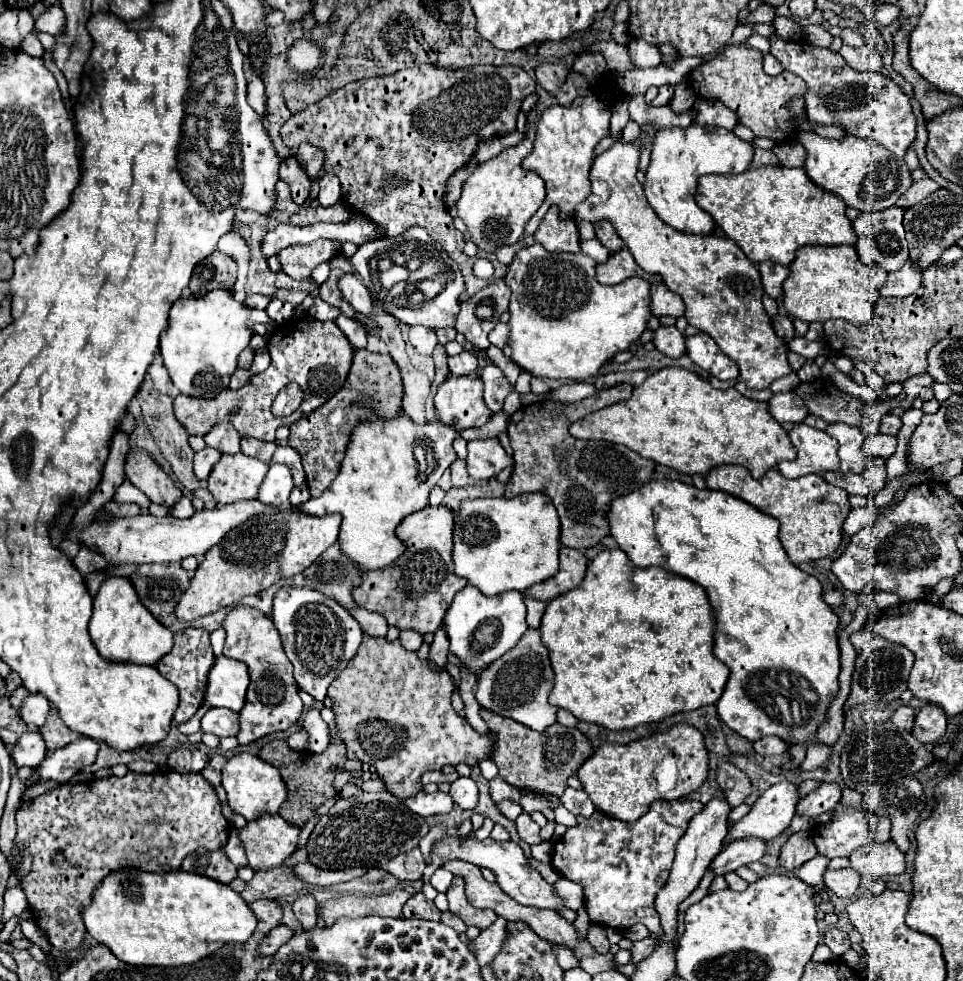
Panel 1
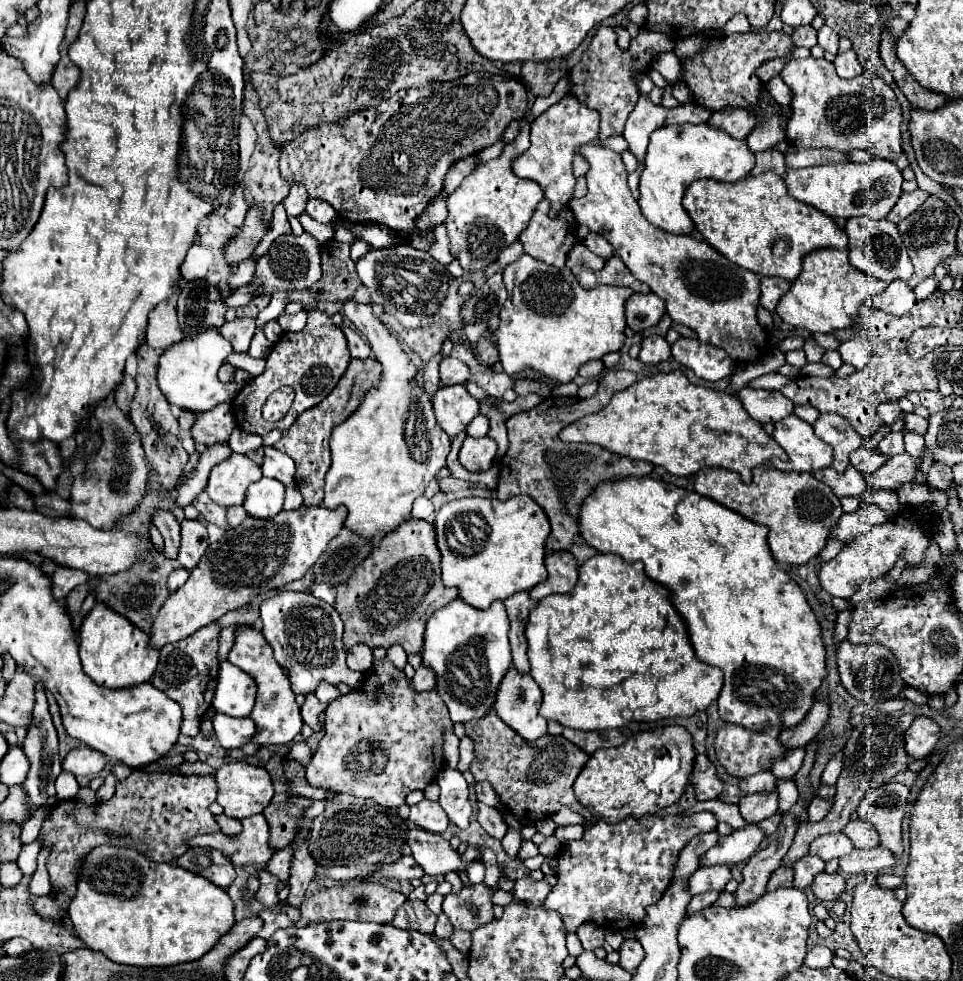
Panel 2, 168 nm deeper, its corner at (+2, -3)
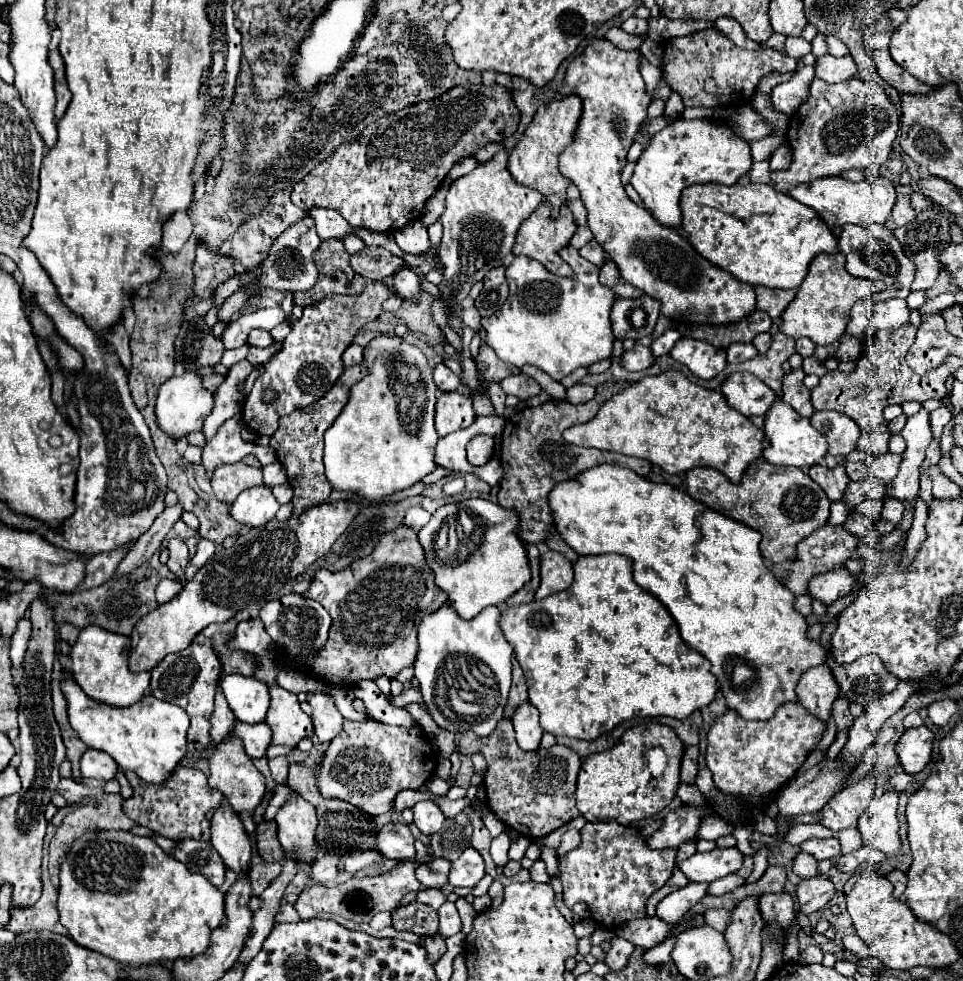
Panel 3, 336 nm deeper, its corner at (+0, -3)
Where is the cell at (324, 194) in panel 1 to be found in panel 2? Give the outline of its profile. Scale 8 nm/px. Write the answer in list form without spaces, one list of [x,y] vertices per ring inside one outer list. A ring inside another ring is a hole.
[[[310,199],[308,205],[306,205],[306,213],[316,219],[318,223],[330,223],[330,219],[336,217],[336,211],[332,209],[332,205],[328,205],[326,201],[316,201],[316,199]]]

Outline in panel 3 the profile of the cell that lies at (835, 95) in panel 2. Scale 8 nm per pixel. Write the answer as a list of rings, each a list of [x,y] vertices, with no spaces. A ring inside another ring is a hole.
[[[814,79],[806,103],[790,121],[786,133],[792,147],[792,163],[784,173],[772,171],[770,185],[778,193],[786,193],[796,185],[826,175],[842,175],[848,169],[866,169],[872,163],[882,165],[890,157],[898,133],[898,121],[898,111],[880,85],[860,79],[830,85],[822,79]]]

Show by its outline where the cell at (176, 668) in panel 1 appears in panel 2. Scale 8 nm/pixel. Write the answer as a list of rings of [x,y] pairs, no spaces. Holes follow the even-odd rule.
[[[212,623],[160,649],[160,663],[152,677],[152,685],[162,689],[170,699],[174,699],[182,707],[184,719],[182,719],[180,731],[188,737],[194,737],[200,731],[200,721],[204,713],[212,707],[212,697],[216,689],[216,679],[218,679],[218,657],[216,657],[218,633],[220,633],[220,627]]]

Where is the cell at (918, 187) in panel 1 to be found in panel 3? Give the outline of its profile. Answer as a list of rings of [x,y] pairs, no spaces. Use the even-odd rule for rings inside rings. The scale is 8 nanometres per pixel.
[[[900,193],[900,195],[896,197],[896,203],[894,203],[894,209],[892,209],[892,215],[890,215],[886,227],[888,227],[888,229],[902,227],[902,225],[914,221],[914,217],[916,217],[916,213],[914,213],[914,209],[912,209],[912,205],[910,205],[910,197],[904,195],[904,193]]]

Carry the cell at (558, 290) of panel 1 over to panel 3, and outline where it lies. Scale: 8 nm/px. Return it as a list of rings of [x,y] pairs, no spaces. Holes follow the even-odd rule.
[[[572,247],[568,251],[570,265],[574,265],[574,279],[558,277],[546,271],[538,261],[518,255],[506,269],[510,295],[498,313],[482,319],[486,329],[484,345],[492,347],[502,361],[516,367],[534,365],[560,381],[578,367],[588,367],[612,355],[612,325],[610,309],[616,301],[614,293],[598,283],[598,267],[578,263],[582,259]]]

